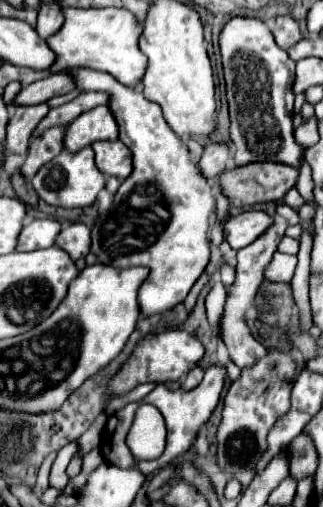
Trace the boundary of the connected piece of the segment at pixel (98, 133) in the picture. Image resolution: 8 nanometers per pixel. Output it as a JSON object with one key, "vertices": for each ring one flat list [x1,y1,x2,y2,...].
{"vertices":[[96,106,68,126,64,134,64,150,76,154,82,148,92,146,96,140,118,140,118,126,108,106]]}

